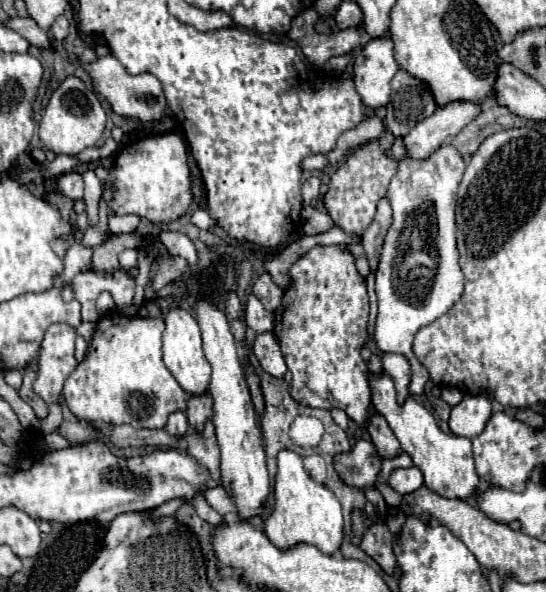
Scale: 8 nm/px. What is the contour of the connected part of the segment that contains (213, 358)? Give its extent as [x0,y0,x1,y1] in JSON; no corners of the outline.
[196,300,270,518]

